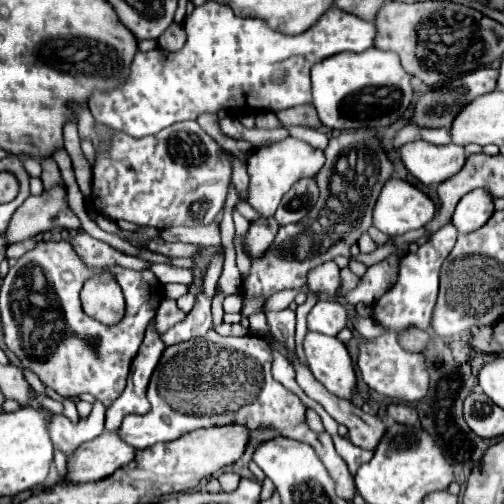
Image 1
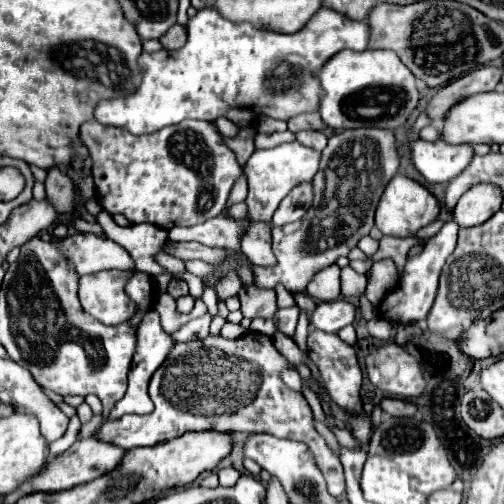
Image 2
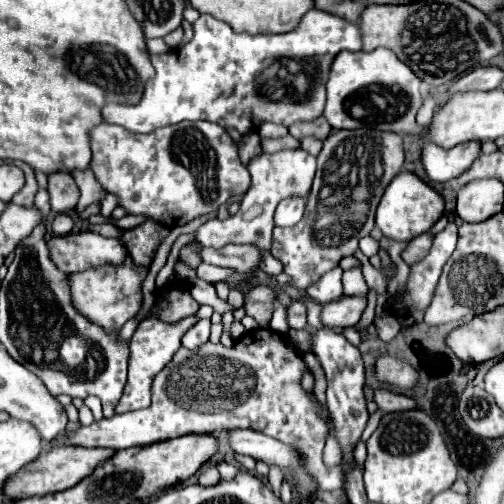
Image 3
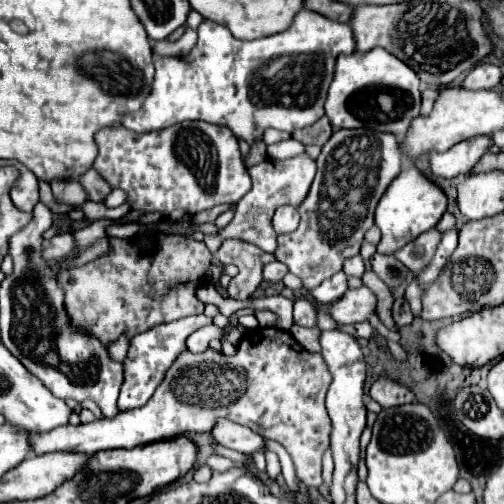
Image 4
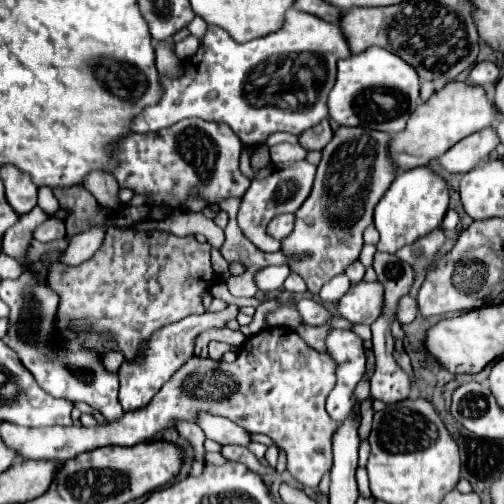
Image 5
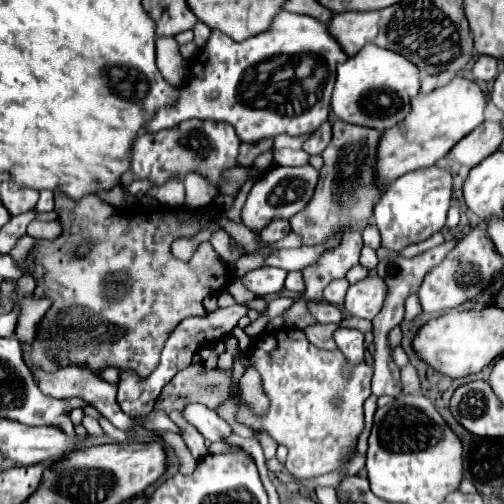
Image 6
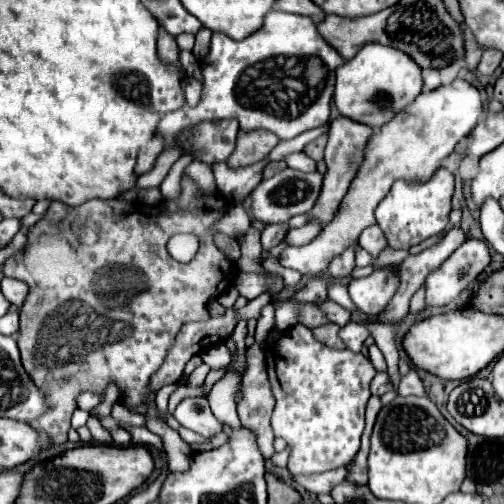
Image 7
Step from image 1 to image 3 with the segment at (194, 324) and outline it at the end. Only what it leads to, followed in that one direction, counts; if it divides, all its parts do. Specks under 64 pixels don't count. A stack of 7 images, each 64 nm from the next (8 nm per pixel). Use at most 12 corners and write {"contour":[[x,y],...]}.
{"contour":[[200,320],[184,334],[182,346],[188,350],[206,344],[210,322]]}

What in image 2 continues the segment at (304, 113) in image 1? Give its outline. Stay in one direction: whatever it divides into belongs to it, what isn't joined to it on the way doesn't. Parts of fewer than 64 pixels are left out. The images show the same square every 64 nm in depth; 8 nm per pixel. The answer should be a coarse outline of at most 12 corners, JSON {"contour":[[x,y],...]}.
{"contour":[[318,112],[300,114],[288,122],[288,130],[320,130],[328,126]]}

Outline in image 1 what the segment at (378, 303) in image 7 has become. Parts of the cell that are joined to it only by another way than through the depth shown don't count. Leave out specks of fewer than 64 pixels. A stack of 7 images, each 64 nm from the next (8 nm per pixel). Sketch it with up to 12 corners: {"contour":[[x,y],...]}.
{"contour":[[318,300],[308,330],[336,336],[348,310],[336,300]]}

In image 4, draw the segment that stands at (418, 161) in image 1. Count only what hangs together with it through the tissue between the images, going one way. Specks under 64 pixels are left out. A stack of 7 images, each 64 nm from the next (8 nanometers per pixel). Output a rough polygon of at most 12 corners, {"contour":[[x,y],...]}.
{"contour":[[474,136],[446,152],[432,152],[432,172],[442,178],[468,174],[492,146]]}

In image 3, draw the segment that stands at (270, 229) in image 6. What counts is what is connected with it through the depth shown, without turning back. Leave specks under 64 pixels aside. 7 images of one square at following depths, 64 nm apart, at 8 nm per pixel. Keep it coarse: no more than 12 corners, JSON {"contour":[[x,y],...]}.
{"contour":[[304,198],[278,204],[274,224],[292,228],[304,214]]}

